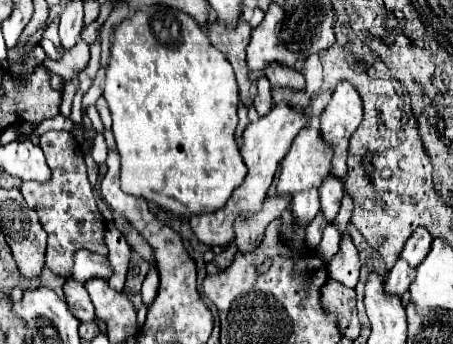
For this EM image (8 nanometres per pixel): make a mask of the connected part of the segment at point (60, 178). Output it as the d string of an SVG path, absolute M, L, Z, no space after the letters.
M48 131L40 135L40 147L46 155L48 167L52 169L52 177L46 183L24 181L20 191L26 203L38 213L42 227L48 233L48 249L46 249L46 267L58 275L70 277L72 271L72 253L78 249L88 249L98 255L108 255L108 247L104 243L106 221L96 207L96 199L88 181L88 169L84 163L84 155L80 151L78 141L70 131Z

